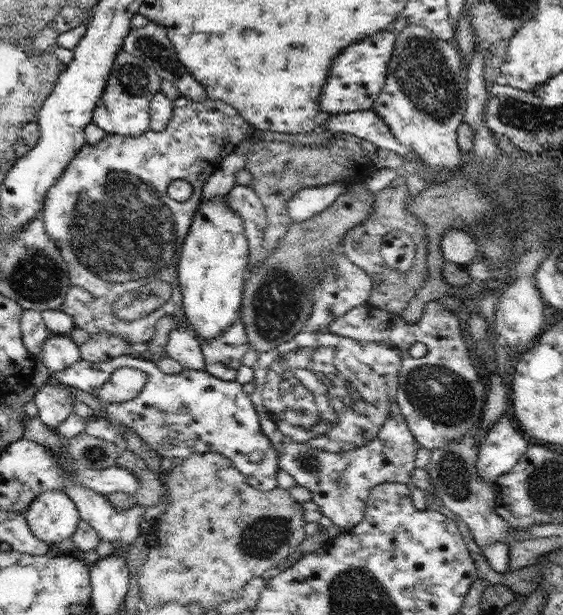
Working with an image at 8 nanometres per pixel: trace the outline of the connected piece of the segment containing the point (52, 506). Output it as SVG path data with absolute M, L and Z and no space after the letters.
M56 489L42 491L24 513L32 533L47 544L72 537L81 519L74 501Z

